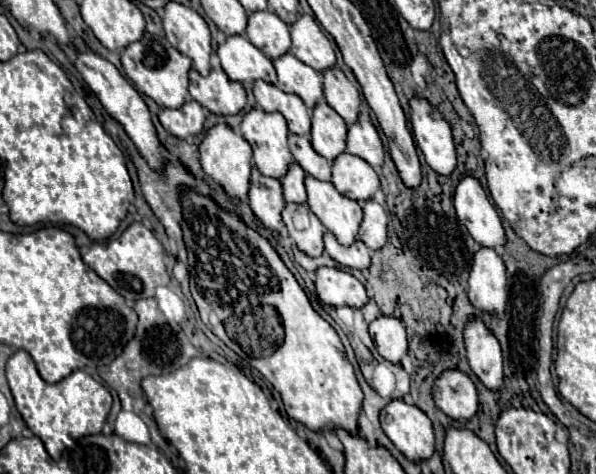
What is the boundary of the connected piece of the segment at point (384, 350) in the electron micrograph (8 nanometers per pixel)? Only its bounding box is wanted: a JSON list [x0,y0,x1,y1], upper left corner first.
[369,316,407,364]

